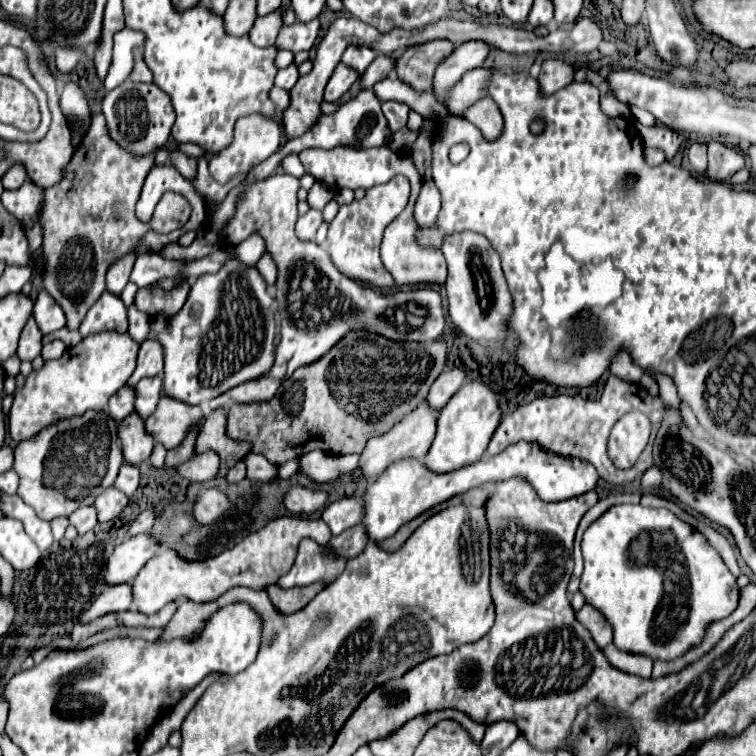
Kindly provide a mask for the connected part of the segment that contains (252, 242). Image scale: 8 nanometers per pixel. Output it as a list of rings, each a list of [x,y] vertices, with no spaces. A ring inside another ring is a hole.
[[[252,233],[246,241],[236,245],[236,251],[234,251],[234,255],[246,265],[256,265],[262,253],[264,253],[264,239],[260,237],[260,233],[258,235]]]

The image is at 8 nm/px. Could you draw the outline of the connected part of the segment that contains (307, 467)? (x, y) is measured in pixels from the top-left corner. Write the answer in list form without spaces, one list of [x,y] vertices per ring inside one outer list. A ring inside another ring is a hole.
[[[314,449],[310,453],[304,453],[300,457],[300,469],[310,475],[314,481],[324,483],[324,481],[334,481],[342,473],[352,473],[358,469],[358,453],[352,455],[342,455],[342,457],[332,457],[324,453],[322,449]]]

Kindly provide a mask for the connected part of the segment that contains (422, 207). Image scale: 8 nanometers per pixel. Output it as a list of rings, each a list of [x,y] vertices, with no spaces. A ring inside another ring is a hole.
[[[426,179],[422,185],[422,191],[420,191],[420,197],[416,201],[414,217],[420,225],[434,227],[438,213],[440,213],[440,191],[436,189],[432,179]]]

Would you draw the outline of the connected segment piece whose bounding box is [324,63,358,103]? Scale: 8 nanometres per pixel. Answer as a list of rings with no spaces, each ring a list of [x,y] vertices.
[[[340,63],[334,69],[334,75],[330,77],[330,81],[326,85],[324,101],[326,103],[336,103],[352,87],[352,83],[356,81],[356,77],[358,77],[358,73],[354,69],[348,69],[344,63]]]

